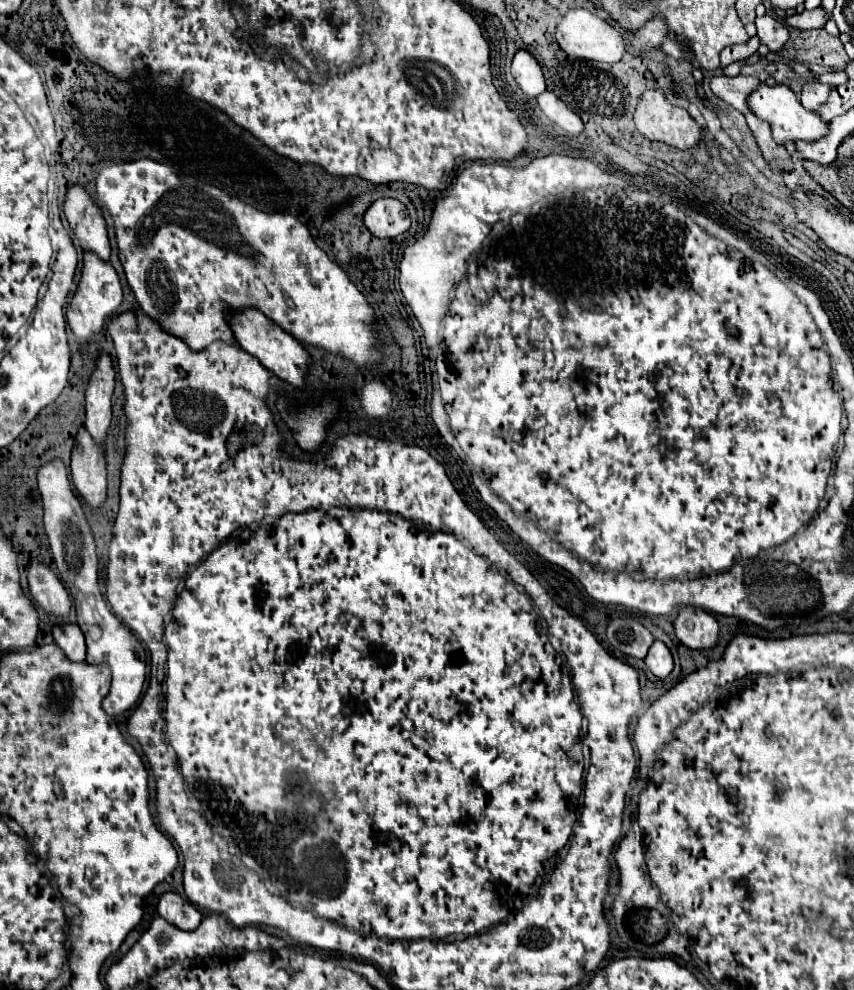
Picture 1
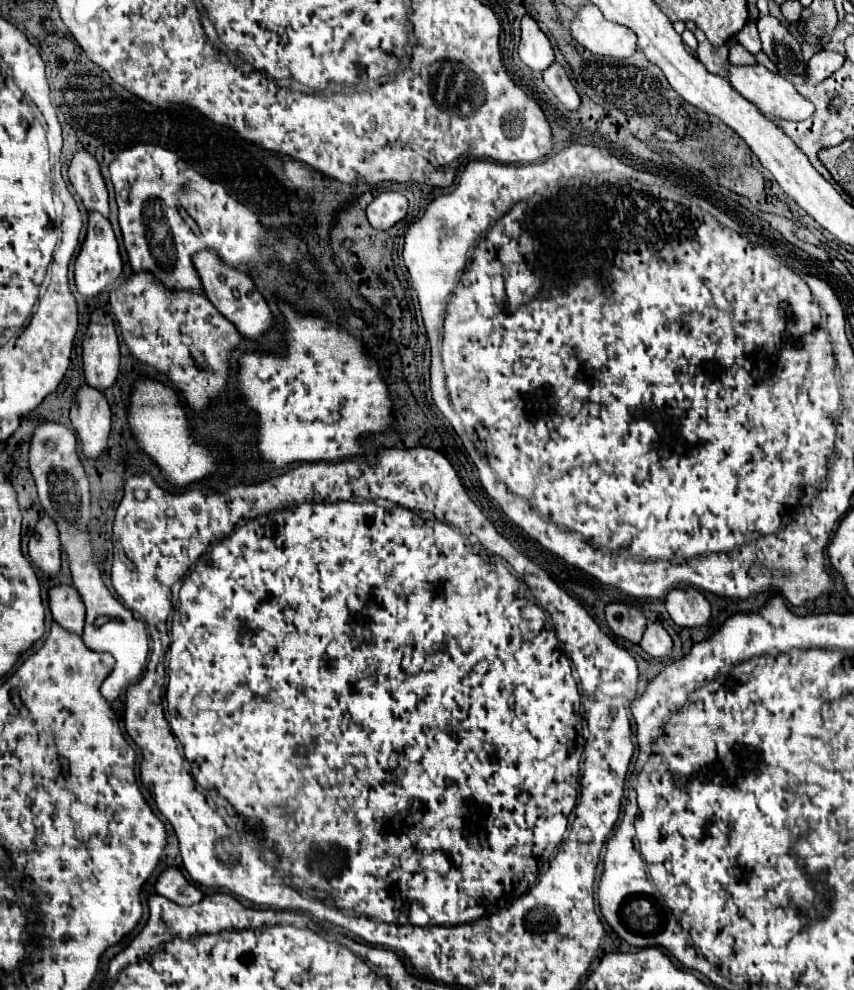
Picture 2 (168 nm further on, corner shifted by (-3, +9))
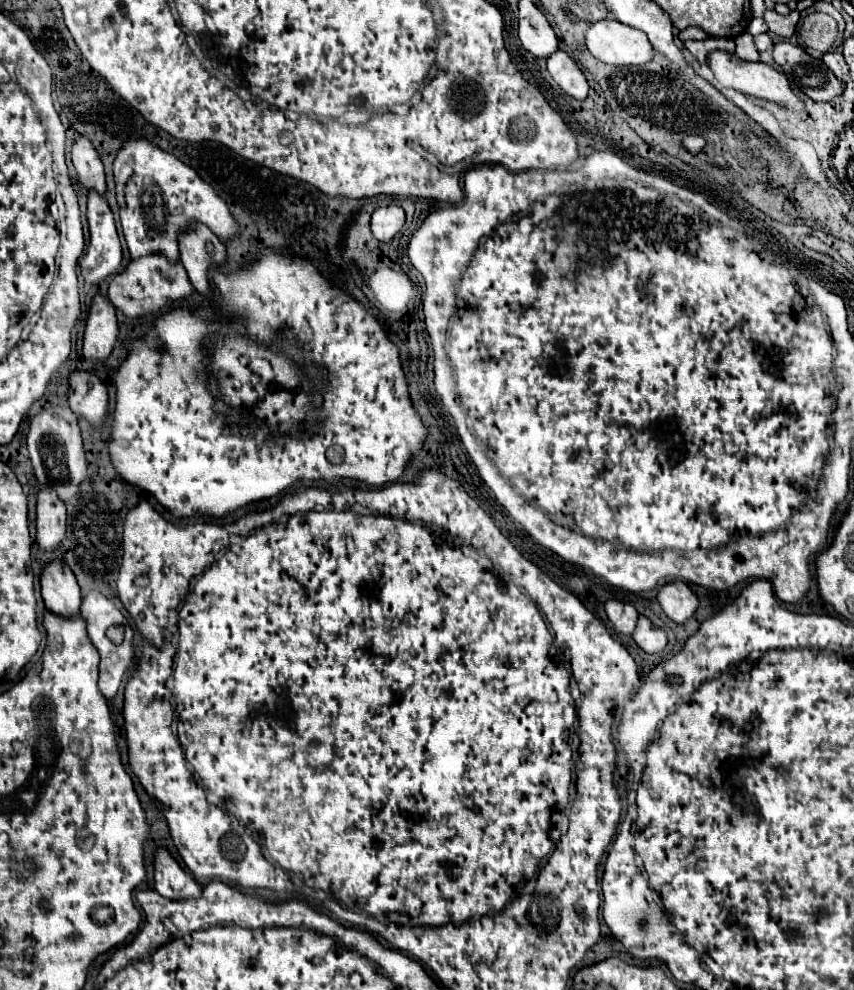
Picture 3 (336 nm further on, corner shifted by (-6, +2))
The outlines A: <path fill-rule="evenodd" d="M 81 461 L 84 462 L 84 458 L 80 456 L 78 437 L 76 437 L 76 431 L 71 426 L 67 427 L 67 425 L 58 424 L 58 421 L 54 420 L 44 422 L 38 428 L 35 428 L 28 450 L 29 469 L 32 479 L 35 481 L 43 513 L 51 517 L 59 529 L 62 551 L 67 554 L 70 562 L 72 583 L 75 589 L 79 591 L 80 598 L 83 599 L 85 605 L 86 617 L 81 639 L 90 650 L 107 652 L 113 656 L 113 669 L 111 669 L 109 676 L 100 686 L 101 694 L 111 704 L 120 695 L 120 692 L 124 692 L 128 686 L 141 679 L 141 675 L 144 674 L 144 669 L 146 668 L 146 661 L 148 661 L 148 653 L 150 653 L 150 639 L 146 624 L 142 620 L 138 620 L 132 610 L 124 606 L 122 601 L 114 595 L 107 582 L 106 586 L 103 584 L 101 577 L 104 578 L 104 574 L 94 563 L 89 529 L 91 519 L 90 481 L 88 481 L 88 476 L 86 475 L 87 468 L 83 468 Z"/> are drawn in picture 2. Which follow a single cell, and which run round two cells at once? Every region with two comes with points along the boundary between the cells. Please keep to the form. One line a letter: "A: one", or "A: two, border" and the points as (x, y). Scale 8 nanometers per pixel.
A: one

